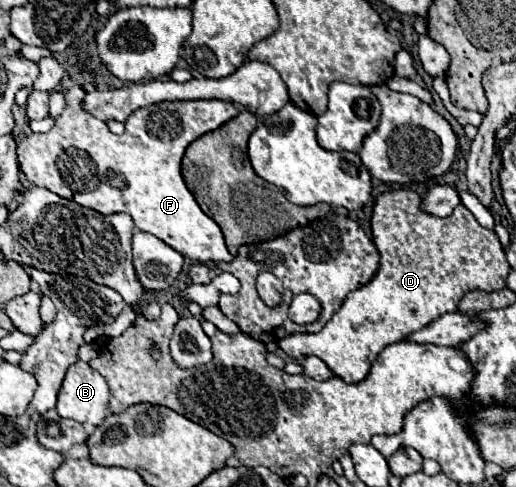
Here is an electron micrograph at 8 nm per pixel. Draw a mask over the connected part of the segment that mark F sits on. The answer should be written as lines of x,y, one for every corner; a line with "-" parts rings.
74,87
65,91
65,110
63,110
61,116
57,116
55,126
53,126
47,134
29,134
25,140
21,140
21,144
17,146
17,156
19,156
21,172
27,176
27,180
29,180
31,184
43,186
43,188
47,188
47,190
51,190
51,192
55,192
55,194
59,194
59,196
63,196
63,198
67,198
67,200
73,200
73,202
77,202
77,204
81,204
81,206
85,206
85,208
93,208
93,210
97,210
99,214
125,212
125,214
129,214
129,216
133,218
133,222
135,222
135,226
137,226
139,230
157,236
157,238
163,240
167,246
175,248
177,252
181,252
183,256
187,256
187,258
191,258
191,260
197,260
197,262
219,262
219,260
225,260
225,262
229,262
229,260
233,260
233,256
231,256
231,252
227,250
227,244
225,244
225,238
223,238
221,228
199,208
199,204
195,202
193,194
191,194
189,188
185,186
185,180
183,180
183,176
181,176
181,158
183,158
187,146
189,146
193,140
197,140
199,136
203,136
203,134
207,134
207,132
211,132
211,130
217,130
219,126
223,126
225,122
229,122
231,118
235,118
237,114
239,114
237,106
235,106
233,102
227,102
227,100
177,100
177,102
157,102
157,104
151,104
151,106
147,106
147,108
139,108
137,112
133,112
133,114
127,118
127,122
125,122
127,132
125,132
123,136
115,136
115,134
107,128
105,122
99,122
95,116
91,116
89,112
85,112
85,108
83,108
82,87

